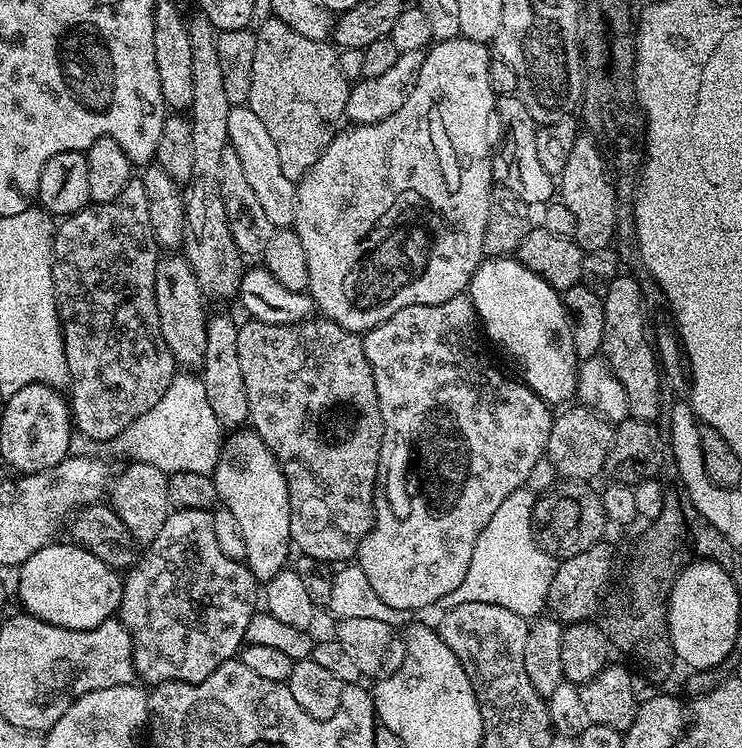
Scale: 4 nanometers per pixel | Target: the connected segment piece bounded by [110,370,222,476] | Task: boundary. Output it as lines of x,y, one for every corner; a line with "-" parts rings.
188,370
177,371
172,377
168,392
156,403
156,436
148,436
151,430
151,419
136,420
121,436
111,441
113,448
120,456
142,464
153,464
166,474
189,472
212,476
220,461
222,447
222,429
218,418
214,418
214,409
206,399
206,386
199,375

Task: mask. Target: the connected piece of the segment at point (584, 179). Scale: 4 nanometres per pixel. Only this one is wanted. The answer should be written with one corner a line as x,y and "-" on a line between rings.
580,140
575,150
571,151
566,168
558,177
558,200
566,206
566,210
574,213
574,223
578,226
574,239
582,251
585,248
600,248
612,230
612,192
601,172
603,168
600,167
600,158
591,140

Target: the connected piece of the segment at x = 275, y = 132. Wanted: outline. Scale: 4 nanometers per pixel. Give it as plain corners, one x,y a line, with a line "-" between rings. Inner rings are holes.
268,18
261,28
255,29
256,49
254,50
254,75
250,78
250,94
248,95
247,108
254,110
254,114
258,114
258,118
262,118
262,123
266,125
266,130
270,130
270,138
274,138
274,142
278,146
278,158
282,162
282,174
286,174
286,178
290,178
293,182
298,182
309,170
318,162
318,158
326,150
326,146
336,137
339,120
345,119
344,111
346,110
346,102
348,101
348,89
350,82
346,78
346,74
342,74
342,66
337,49
331,43
323,40
315,40
314,38
302,38
302,34
298,34
295,30
290,30
290,26
286,26
286,22
275,18

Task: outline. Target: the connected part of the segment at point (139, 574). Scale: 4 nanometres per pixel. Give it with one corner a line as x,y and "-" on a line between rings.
178,508
169,511
162,530
158,530
158,538
151,540
147,548
148,553
145,556
143,553
135,567
123,577
124,593
122,594
122,602
118,613
120,623
126,626
126,630
132,639
136,675
148,686
165,684
175,680
187,684
197,684
206,678
210,678
210,674
214,674
214,670
218,670
218,666
222,666
228,660
233,659
245,647
246,626
250,626
250,618
254,618
254,614
258,611
258,581
254,578
254,574
249,570
245,561
226,558
226,554
222,554
222,549
218,546
217,535
214,532
214,518
209,510

